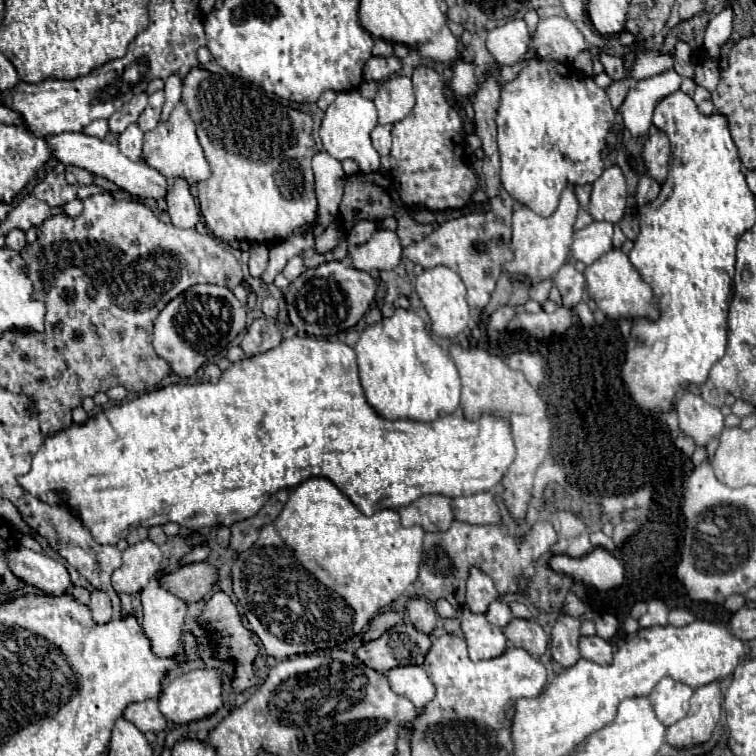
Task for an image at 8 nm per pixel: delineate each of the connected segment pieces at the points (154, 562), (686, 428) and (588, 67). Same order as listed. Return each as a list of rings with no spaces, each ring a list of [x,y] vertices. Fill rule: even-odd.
[[[145,539],[123,551],[123,565],[113,571],[113,589],[117,593],[139,593],[161,567],[163,553],[159,545]]]
[[[685,391],[677,401],[679,429],[689,435],[695,445],[707,445],[711,437],[717,437],[723,429],[723,413],[719,407],[703,401],[701,395]]]
[[[589,51],[581,52],[573,63],[579,72],[586,76],[593,77],[593,61]]]

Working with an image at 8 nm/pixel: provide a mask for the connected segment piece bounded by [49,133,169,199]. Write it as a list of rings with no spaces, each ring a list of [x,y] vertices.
[[[61,133],[57,137],[49,137],[49,145],[53,145],[53,155],[63,163],[63,165],[75,165],[81,169],[91,171],[93,175],[101,175],[109,181],[113,181],[117,187],[123,191],[131,193],[133,197],[165,197],[167,193],[167,179],[147,163],[133,163],[129,161],[121,149],[113,143],[107,143],[105,139],[89,137],[85,133]]]

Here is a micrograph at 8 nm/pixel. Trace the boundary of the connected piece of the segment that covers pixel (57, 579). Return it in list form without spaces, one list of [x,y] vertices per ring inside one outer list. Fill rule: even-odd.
[[[11,547],[5,551],[5,559],[15,577],[49,595],[65,593],[71,587],[67,569],[43,553],[25,547]]]

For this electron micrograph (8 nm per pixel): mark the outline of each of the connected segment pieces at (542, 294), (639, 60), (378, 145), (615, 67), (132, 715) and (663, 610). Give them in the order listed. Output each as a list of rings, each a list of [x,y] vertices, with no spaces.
[[[551,279],[533,283],[533,289],[529,291],[529,297],[535,299],[535,301],[539,301],[539,303],[543,303],[547,299],[547,295],[549,295],[549,287],[551,287]]]
[[[637,53],[635,55],[635,63],[633,63],[633,69],[631,69],[631,77],[633,79],[645,79],[645,77],[651,77],[653,73],[663,73],[667,69],[673,67],[673,55],[669,53]]]
[[[377,125],[377,129],[373,129],[373,133],[371,133],[371,141],[373,141],[373,147],[377,149],[379,155],[389,155],[389,151],[391,151],[391,125]]]
[[[601,55],[601,63],[605,65],[605,73],[607,73],[611,79],[617,79],[617,77],[623,77],[623,75],[625,75],[623,59],[611,57],[611,55]]]
[[[147,699],[147,701],[141,701],[141,703],[129,705],[125,709],[125,719],[131,721],[143,733],[147,733],[147,731],[161,733],[161,731],[167,729],[167,717],[159,711],[157,699]]]
[[[651,599],[647,603],[647,607],[649,607],[649,611],[639,619],[639,625],[643,629],[655,627],[655,625],[667,625],[667,613],[669,613],[669,609],[667,609],[667,605],[661,599]]]

